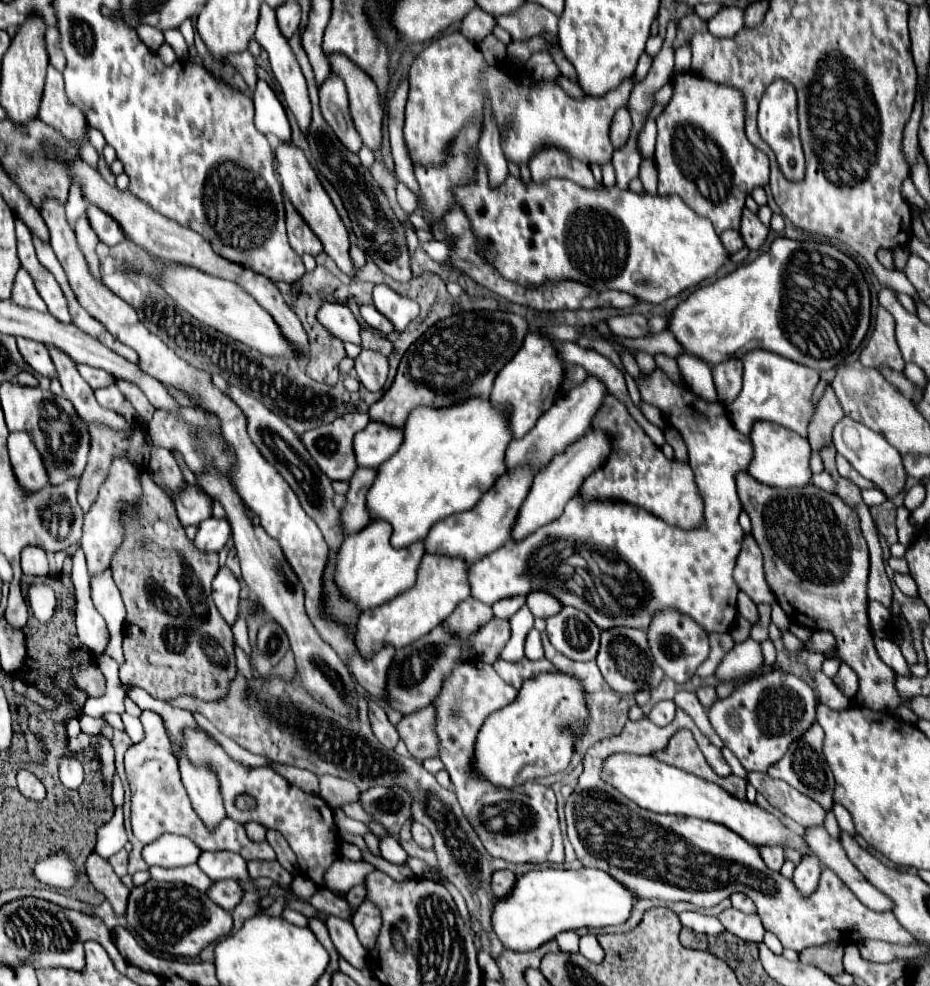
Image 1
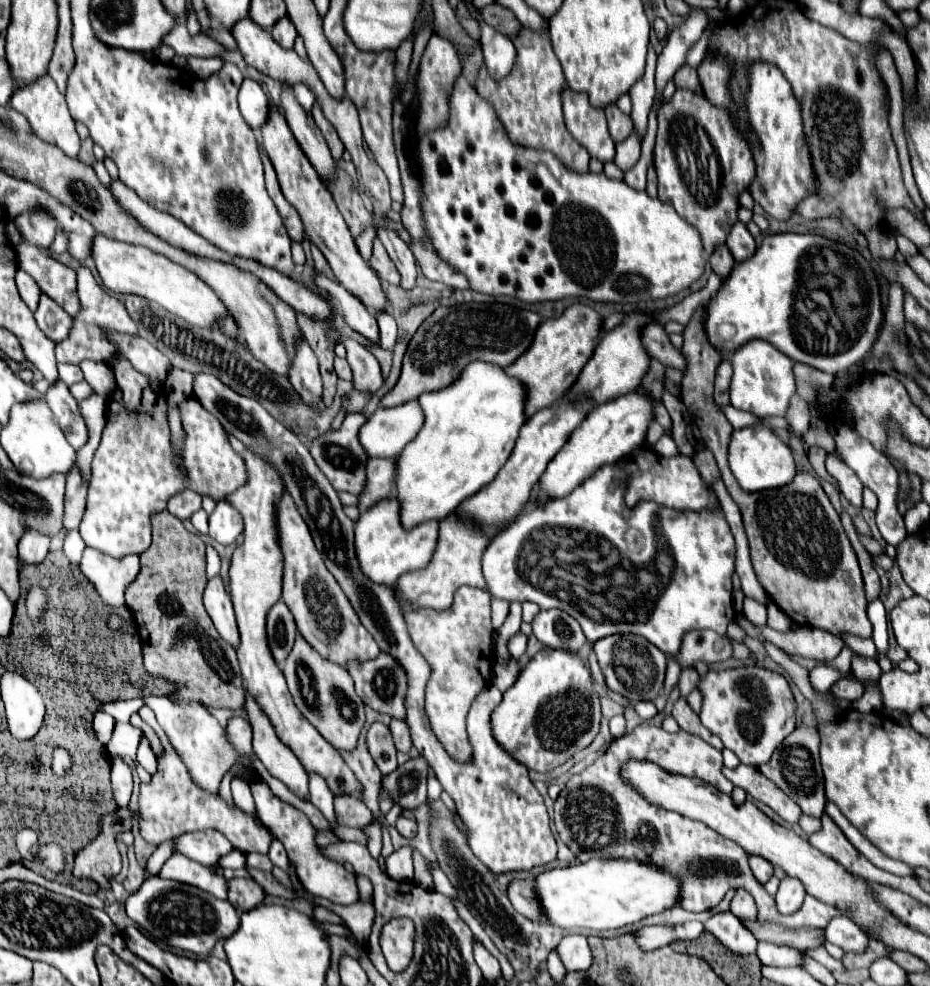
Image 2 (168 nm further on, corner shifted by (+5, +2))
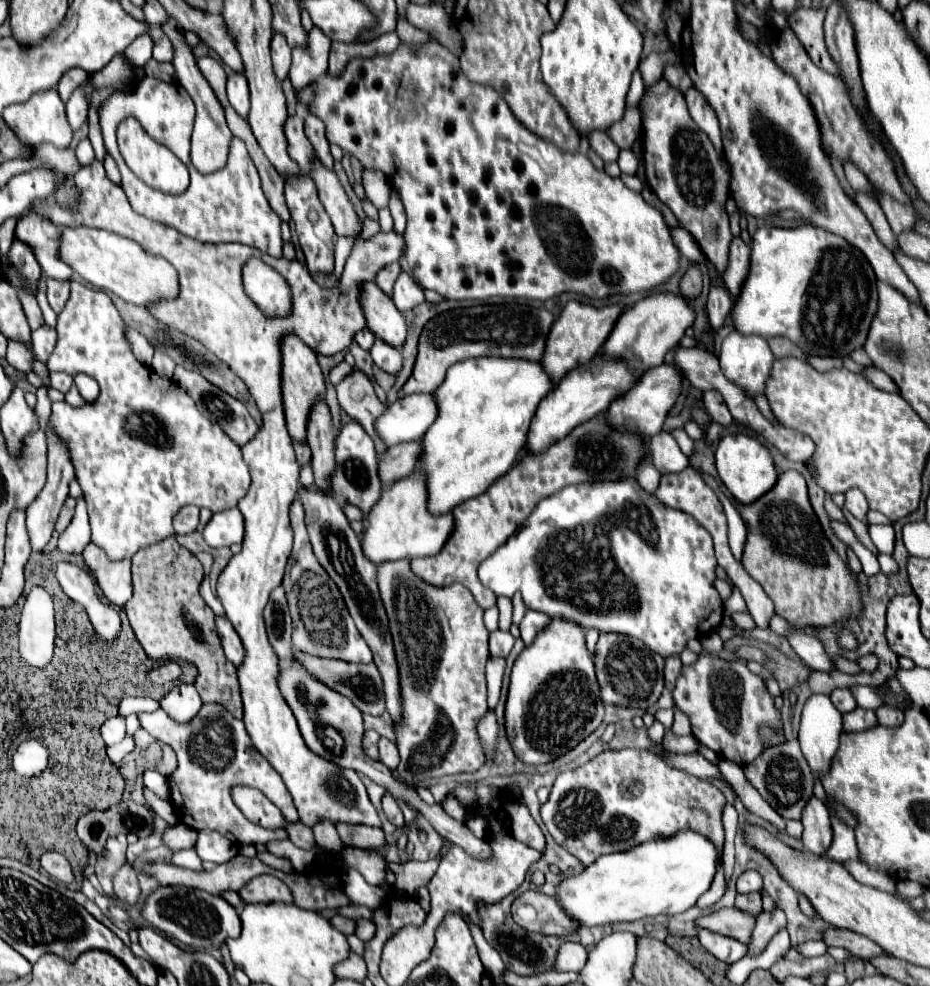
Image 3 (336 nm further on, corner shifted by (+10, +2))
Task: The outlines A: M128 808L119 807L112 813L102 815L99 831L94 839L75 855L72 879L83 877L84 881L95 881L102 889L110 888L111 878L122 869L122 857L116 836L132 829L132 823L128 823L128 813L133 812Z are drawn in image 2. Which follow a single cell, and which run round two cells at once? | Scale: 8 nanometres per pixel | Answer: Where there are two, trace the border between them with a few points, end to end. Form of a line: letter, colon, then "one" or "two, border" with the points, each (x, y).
A: one

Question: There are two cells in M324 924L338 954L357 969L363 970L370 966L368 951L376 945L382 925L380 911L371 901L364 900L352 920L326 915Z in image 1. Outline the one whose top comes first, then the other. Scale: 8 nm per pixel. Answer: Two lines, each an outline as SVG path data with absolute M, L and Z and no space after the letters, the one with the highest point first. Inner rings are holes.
M364 900L356 913L353 914L352 925L365 949L371 950L376 945L376 939L382 925L380 911L371 901Z
M326 915L324 924L338 954L341 954L349 964L357 969L363 970L370 966L369 950L365 949L359 940L352 920L342 919L336 915Z

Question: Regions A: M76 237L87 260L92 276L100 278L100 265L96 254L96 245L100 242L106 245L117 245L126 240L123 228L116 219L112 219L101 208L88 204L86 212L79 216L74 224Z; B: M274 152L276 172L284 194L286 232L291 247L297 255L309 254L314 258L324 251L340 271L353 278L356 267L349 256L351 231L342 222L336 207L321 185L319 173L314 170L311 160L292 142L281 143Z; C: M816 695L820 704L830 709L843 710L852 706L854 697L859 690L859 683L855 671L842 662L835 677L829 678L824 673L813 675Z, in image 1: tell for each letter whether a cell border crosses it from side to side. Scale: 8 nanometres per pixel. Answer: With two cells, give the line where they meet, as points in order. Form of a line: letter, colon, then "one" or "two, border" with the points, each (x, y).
A: two, border (85, 212), (92, 227), (100, 241)
B: two, border (284, 198), (290, 202), (303, 218), (304, 222), (320, 241), (324, 250)
C: two, border (832, 678), (834, 684), (852, 701)

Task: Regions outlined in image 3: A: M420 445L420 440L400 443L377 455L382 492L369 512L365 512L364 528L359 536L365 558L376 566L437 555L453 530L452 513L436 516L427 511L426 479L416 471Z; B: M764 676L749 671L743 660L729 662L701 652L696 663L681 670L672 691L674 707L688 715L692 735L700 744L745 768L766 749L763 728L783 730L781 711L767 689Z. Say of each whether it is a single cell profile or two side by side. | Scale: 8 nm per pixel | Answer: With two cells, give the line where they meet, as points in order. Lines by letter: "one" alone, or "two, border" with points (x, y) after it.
A: two, border (415, 471), (407, 477), (399, 478), (382, 488)
B: one

